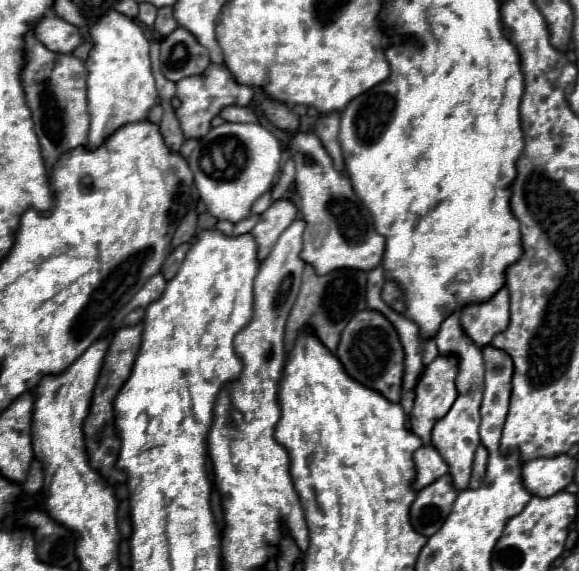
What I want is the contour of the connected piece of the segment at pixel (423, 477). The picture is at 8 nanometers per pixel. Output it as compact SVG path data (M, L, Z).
M430 445L430 447L420 447L414 453L414 471L416 471L416 477L414 477L412 487L414 491L420 491L422 487L446 475L448 467L446 467L446 461L438 455L438 451Z

